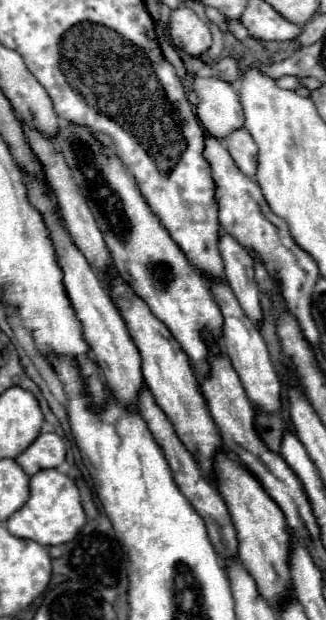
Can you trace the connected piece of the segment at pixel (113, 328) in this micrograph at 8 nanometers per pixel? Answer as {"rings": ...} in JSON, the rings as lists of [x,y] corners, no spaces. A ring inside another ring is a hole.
{"rings":[[[21,169],[21,173],[23,173],[23,183],[27,187],[29,201],[41,213],[41,219],[45,221],[49,239],[51,239],[53,249],[55,249],[57,263],[59,263],[59,267],[63,271],[63,279],[61,281],[63,281],[65,293],[67,293],[67,297],[71,301],[75,317],[81,321],[81,327],[83,327],[83,333],[85,333],[83,337],[85,337],[85,341],[87,341],[87,345],[91,349],[91,355],[97,361],[97,365],[101,367],[101,375],[105,377],[107,387],[113,391],[115,399],[119,403],[123,403],[125,407],[135,407],[137,405],[137,391],[143,387],[141,355],[139,355],[135,343],[131,341],[131,337],[127,333],[127,327],[125,327],[115,303],[111,301],[107,289],[103,287],[99,275],[87,263],[85,255],[79,251],[79,247],[73,243],[71,235],[67,233],[67,229],[65,229],[65,225],[63,225],[63,221],[59,217],[57,203],[49,195],[49,189],[45,187],[43,181],[39,181],[37,177],[29,175],[25,169]]]}

